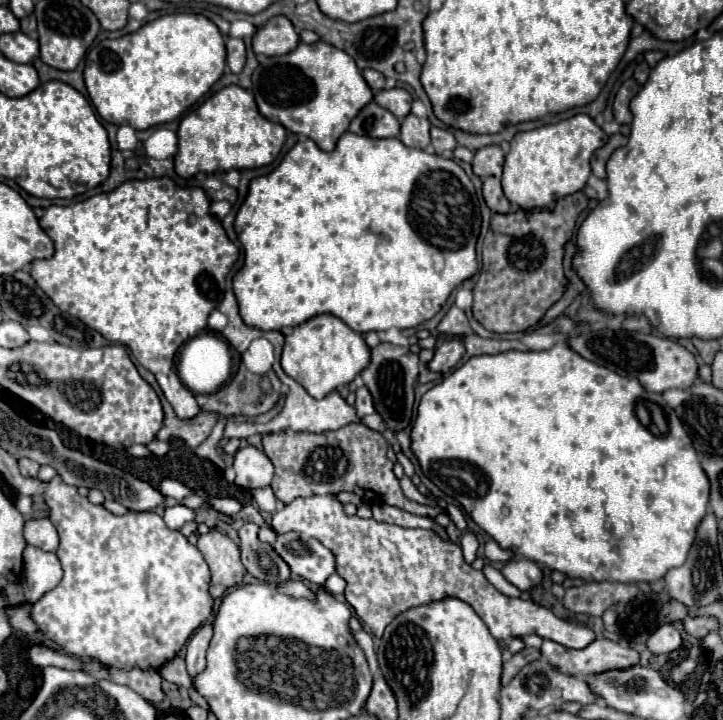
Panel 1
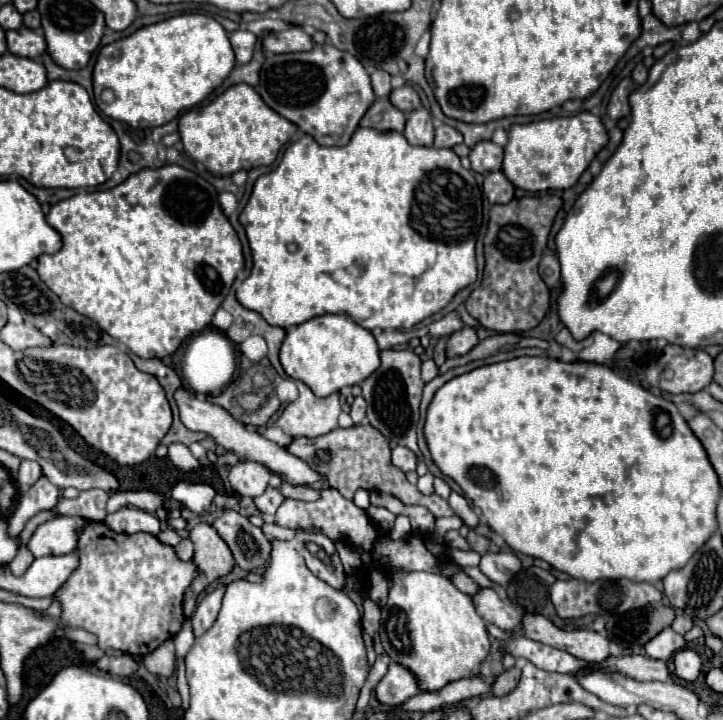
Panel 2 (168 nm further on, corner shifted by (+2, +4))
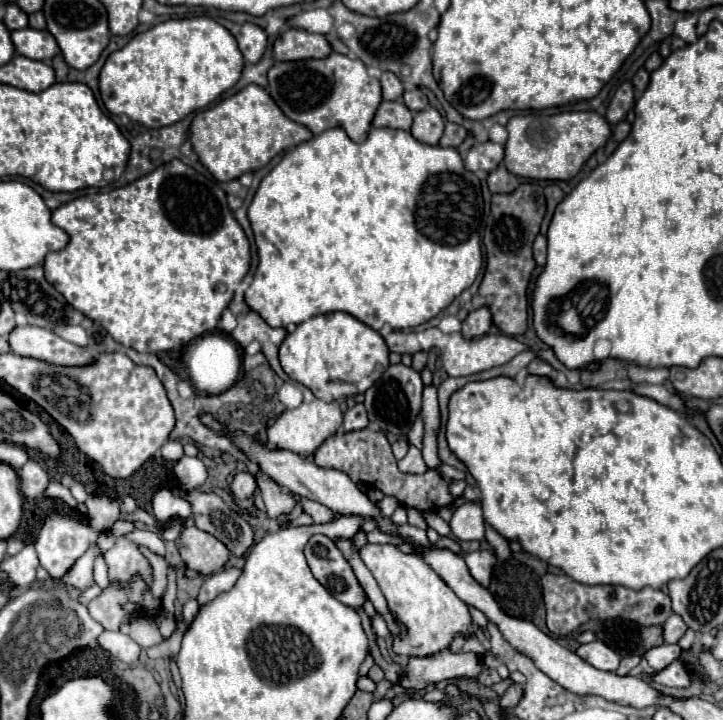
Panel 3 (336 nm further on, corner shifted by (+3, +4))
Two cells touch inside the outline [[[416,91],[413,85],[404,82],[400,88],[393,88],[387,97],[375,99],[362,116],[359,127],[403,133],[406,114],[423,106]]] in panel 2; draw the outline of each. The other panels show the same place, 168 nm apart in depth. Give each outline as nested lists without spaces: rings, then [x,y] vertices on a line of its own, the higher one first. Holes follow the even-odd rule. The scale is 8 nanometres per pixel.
[[[404,82],[400,88],[393,88],[393,90],[390,91],[387,100],[389,100],[390,104],[393,104],[395,108],[407,114],[423,106],[416,91],[413,85]]]
[[[387,97],[377,98],[359,122],[359,127],[375,128],[379,132],[403,133],[407,115],[390,104]]]

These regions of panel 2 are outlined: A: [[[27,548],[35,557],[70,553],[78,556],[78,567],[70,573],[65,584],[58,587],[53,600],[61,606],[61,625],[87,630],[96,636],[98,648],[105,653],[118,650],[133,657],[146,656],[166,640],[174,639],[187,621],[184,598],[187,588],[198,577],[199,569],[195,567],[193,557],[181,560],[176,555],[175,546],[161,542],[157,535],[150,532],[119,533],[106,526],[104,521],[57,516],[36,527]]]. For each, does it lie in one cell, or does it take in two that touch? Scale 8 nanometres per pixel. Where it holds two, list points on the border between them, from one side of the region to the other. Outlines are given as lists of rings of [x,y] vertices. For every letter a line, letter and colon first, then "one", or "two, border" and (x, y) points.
A: two, border (85, 519), (76, 531), (76, 543), (73, 547), (73, 552)

